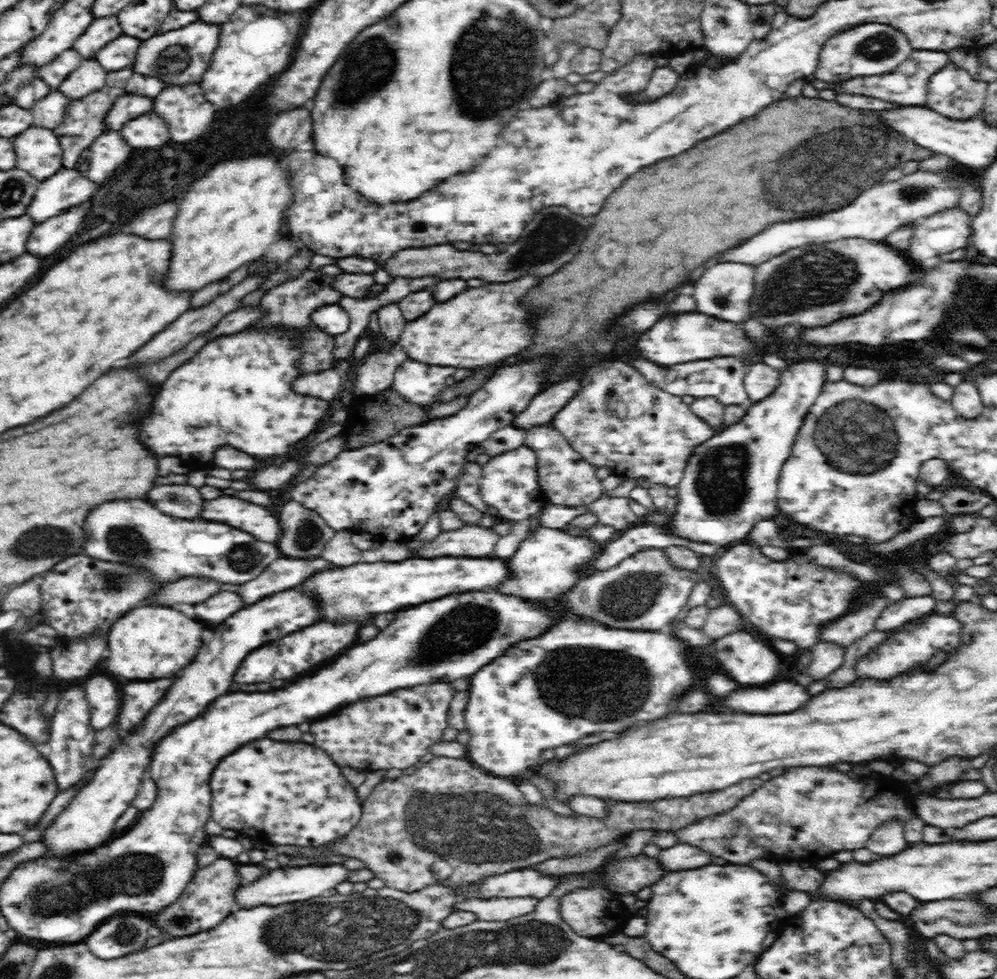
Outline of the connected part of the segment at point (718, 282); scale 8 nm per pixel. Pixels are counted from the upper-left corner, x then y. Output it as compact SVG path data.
M716 258L714 260L712 260L712 264L704 266L704 272L692 284L692 288L694 288L692 296L698 304L698 312L710 314L710 316L720 316L722 320L742 322L750 316L750 304L752 304L752 296L756 292L757 266L745 264L745 262L720 262Z

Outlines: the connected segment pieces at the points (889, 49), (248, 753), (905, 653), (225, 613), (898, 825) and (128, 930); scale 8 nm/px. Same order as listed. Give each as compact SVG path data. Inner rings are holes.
M876 21L859 24L828 40L823 46L818 68L813 72L811 79L832 84L855 76L883 75L899 67L911 52L914 52L914 47L902 29Z
M260 738L244 744L222 757L209 776L211 788L211 819L222 828L238 830L241 835L262 844L324 846L340 836L345 837L362 818L363 800L342 775L340 766L322 748L302 742L276 742Z
M932 614L932 616L928 616L926 622L920 622L900 632L896 638L890 638L884 642L884 646L876 648L868 658L864 658L858 664L858 676L896 676L896 672L904 672L904 668L912 668L912 664L932 660L936 652L940 652L940 648L944 648L940 656L945 656L944 652L956 648L956 644L960 644L958 642L960 623L952 617L952 614Z
M224 590L210 596L208 600L202 601L200 604L194 604L192 608L194 608L196 618L218 624L244 608L244 603L236 593Z
M892 817L884 821L865 842L866 848L874 854L898 854L908 848L908 842L904 838L905 822L898 817Z
M120 914L98 926L86 940L92 954L100 960L116 960L144 950L154 932L153 923L136 916L139 915Z

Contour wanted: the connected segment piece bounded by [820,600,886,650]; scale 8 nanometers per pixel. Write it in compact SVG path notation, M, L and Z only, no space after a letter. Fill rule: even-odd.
M874 600L868 606L848 614L848 618L838 618L830 622L826 628L822 628L820 640L826 642L836 642L840 644L842 650L854 646L858 640L866 638L866 634L874 632L876 628L876 618L882 614L886 608L886 600Z

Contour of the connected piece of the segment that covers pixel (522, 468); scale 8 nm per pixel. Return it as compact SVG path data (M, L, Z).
M526 445L518 450L510 450L502 454L492 456L482 466L482 474L478 480L482 499L495 508L502 518L507 520L530 520L540 512L541 506L533 498L534 490L539 490L537 484L536 455Z

